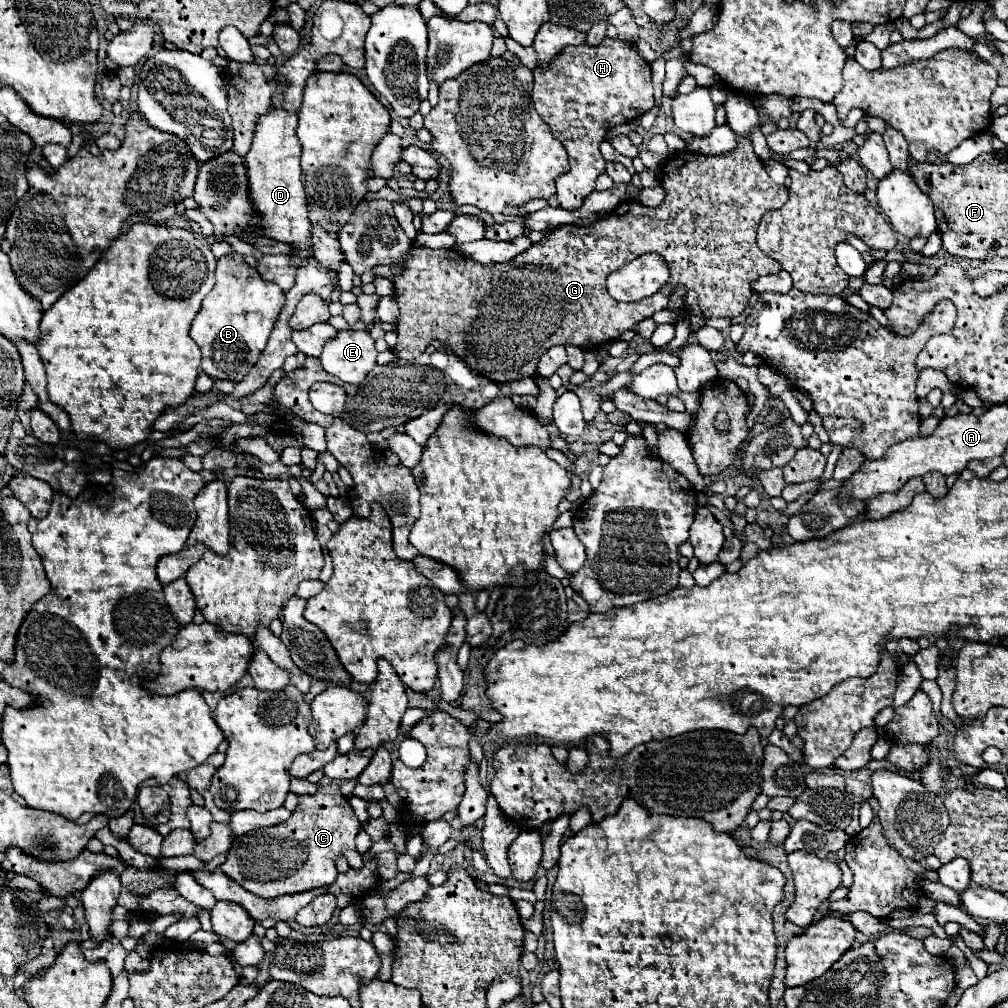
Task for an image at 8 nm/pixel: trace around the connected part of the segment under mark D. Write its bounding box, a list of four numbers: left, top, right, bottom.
[246,106,310,264]

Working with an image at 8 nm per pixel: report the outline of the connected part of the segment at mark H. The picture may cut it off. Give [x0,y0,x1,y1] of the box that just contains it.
[532,38,654,210]

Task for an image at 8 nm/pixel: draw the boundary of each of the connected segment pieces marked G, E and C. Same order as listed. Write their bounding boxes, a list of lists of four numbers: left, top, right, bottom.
[[372,134,788,382],[320,330,378,384],[222,782,362,898]]

